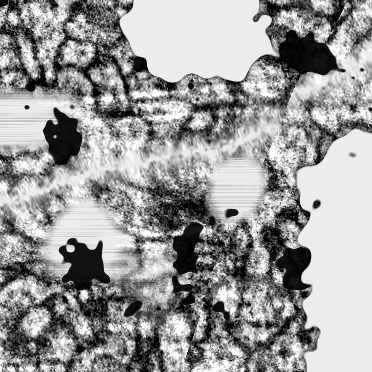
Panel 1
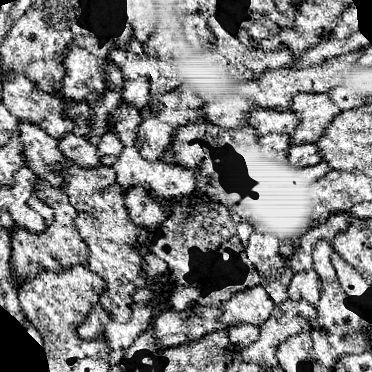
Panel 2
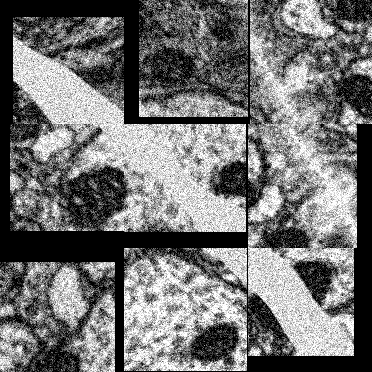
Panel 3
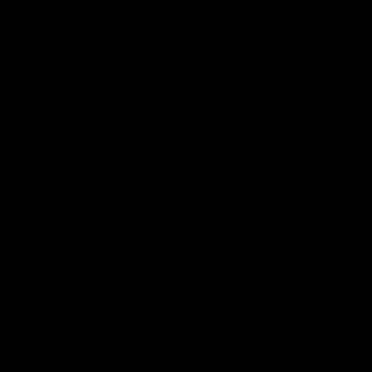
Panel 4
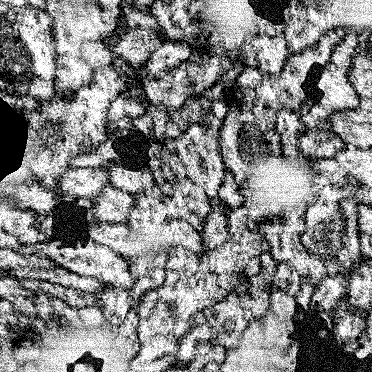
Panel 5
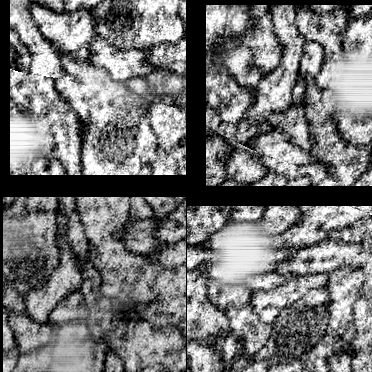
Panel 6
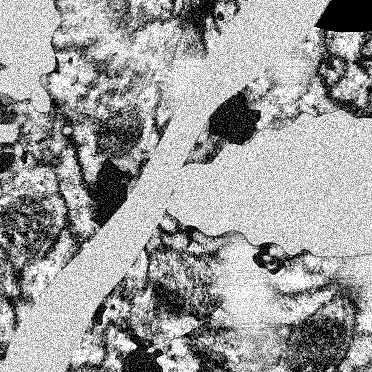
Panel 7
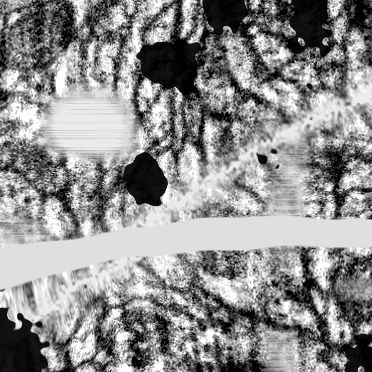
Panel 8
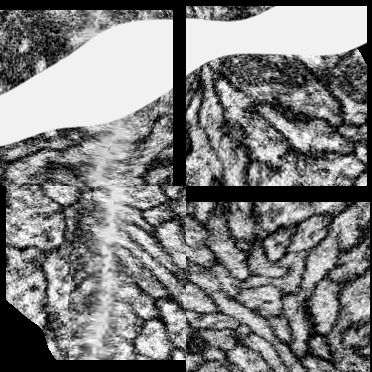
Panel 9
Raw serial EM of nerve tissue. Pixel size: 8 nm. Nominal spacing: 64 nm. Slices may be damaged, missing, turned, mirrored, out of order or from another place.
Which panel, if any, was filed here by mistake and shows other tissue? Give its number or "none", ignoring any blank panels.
3

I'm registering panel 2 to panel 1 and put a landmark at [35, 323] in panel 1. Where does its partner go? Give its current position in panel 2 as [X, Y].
[283, 4]

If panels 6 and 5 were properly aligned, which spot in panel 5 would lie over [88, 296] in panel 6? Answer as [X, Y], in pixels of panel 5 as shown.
[271, 277]

